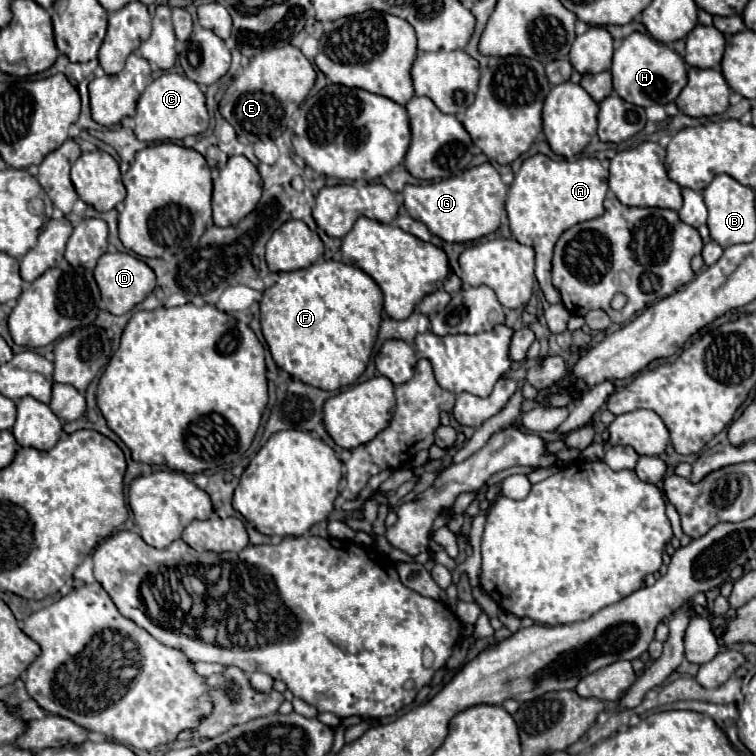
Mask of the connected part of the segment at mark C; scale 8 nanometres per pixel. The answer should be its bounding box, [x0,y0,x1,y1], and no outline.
[135,73,209,141]

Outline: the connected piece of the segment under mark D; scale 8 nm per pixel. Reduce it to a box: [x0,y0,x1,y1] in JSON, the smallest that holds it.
[95,253,155,315]

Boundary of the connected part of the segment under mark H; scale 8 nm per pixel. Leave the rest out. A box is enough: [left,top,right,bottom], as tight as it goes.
[611,33,687,107]

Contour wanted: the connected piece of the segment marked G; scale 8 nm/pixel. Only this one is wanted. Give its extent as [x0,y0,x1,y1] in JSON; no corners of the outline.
[403,163,507,243]

